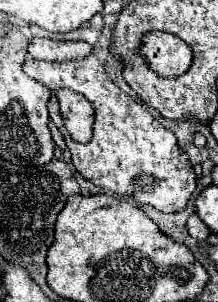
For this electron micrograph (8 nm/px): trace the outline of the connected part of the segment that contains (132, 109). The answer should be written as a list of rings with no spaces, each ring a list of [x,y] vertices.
[[[93,54],[69,62],[27,60],[23,64],[23,70],[27,76],[35,78],[49,90],[69,88],[83,94],[93,104],[93,140],[89,144],[79,144],[69,136],[69,132],[63,126],[57,98],[49,98],[49,116],[65,138],[75,170],[85,180],[105,188],[111,194],[133,198],[135,202],[149,204],[161,212],[179,212],[187,206],[191,194],[197,188],[197,176],[189,162],[189,156],[185,154],[185,150],[181,150],[177,136],[165,126],[161,126],[145,110],[145,106],[137,104],[135,100],[131,100],[129,94],[115,86],[111,78],[105,74],[103,64]]]

